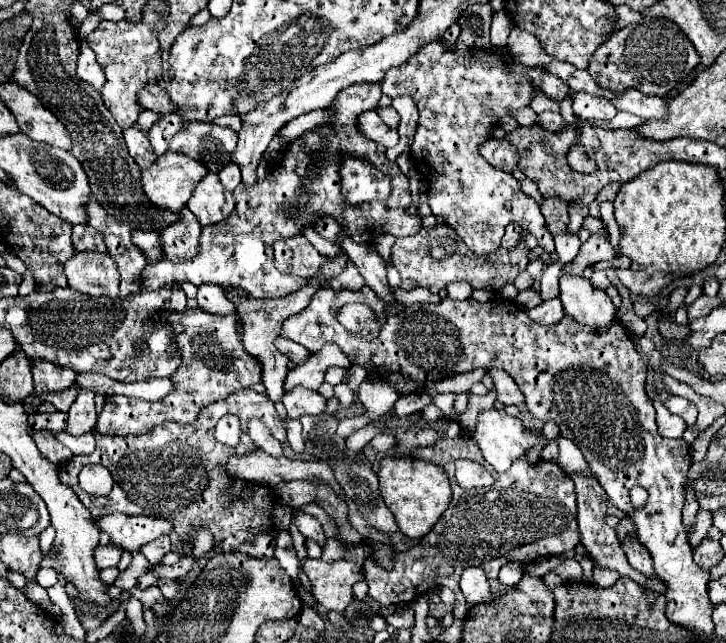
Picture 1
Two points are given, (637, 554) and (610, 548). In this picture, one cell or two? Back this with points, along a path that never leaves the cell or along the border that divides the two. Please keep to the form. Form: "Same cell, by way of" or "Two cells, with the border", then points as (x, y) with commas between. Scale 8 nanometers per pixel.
Two cells, with the border (621, 541), (622, 548), (626, 553), (630, 566), (638, 570), (638, 572), (641, 572), (641, 575), (647, 576), (648, 578), (654, 579), (656, 577)

